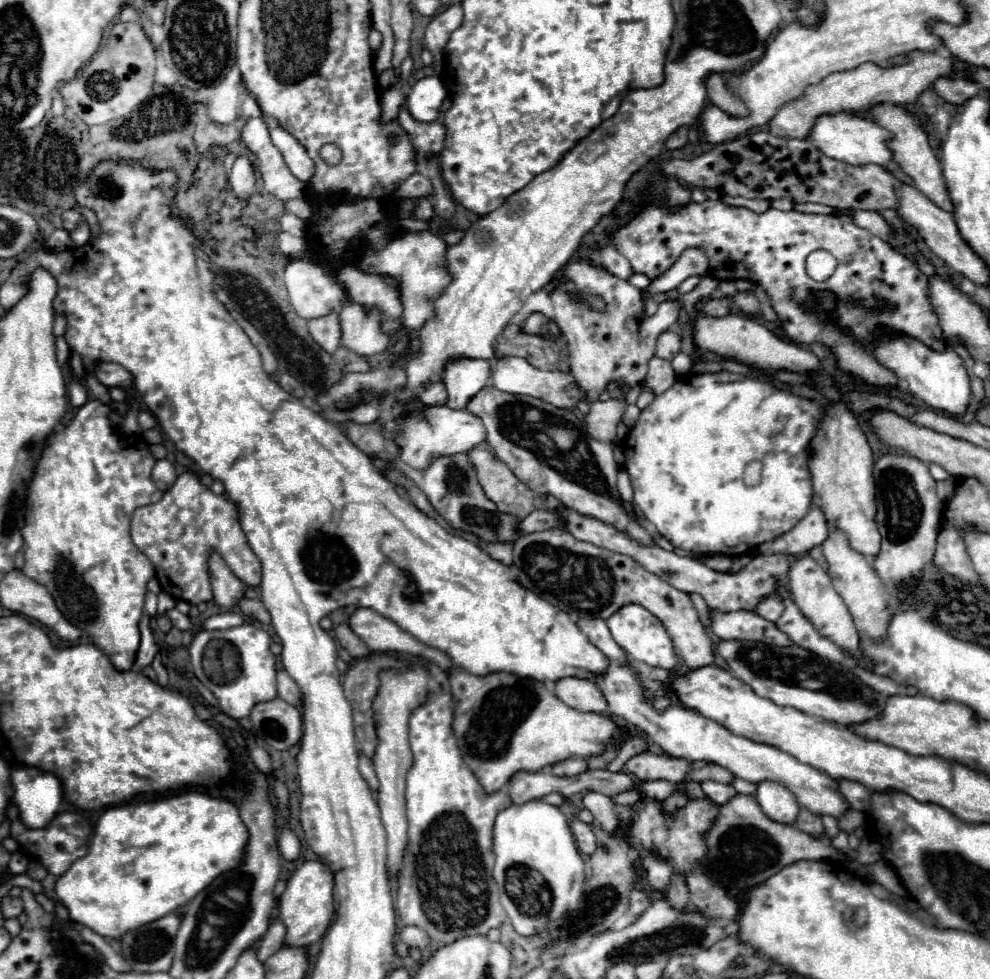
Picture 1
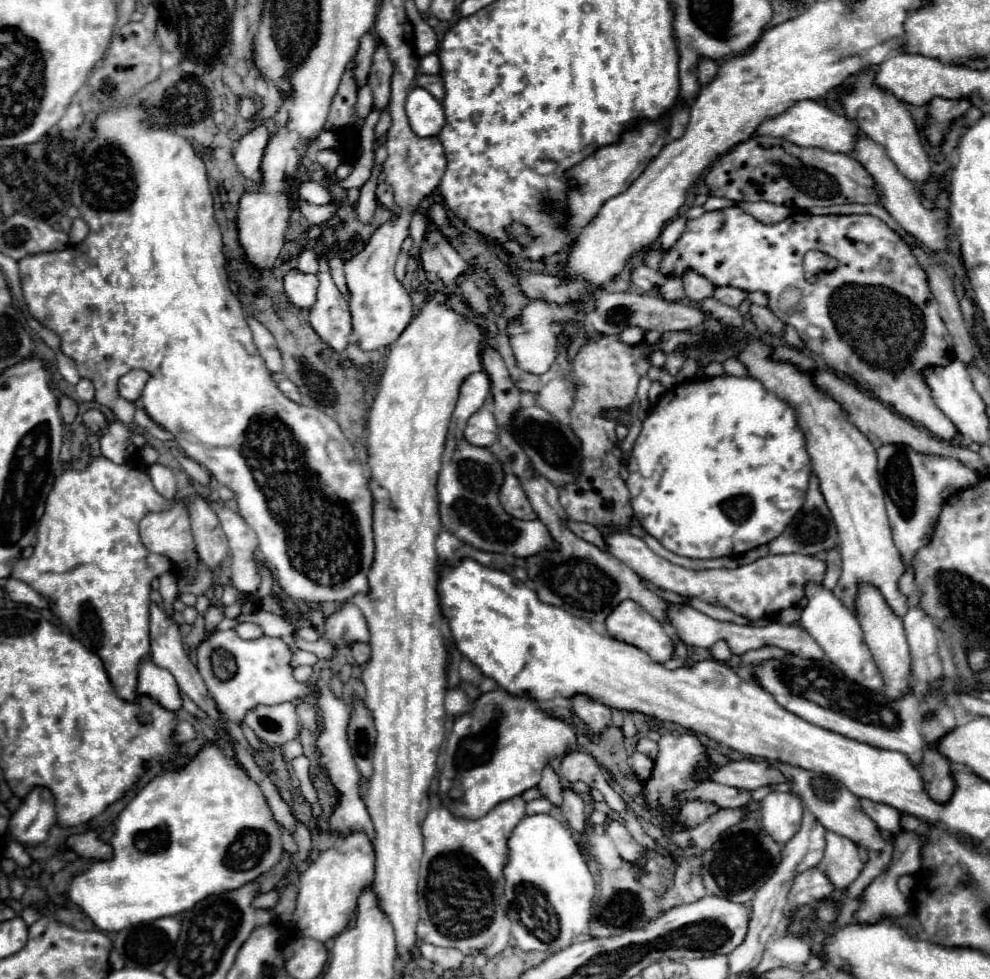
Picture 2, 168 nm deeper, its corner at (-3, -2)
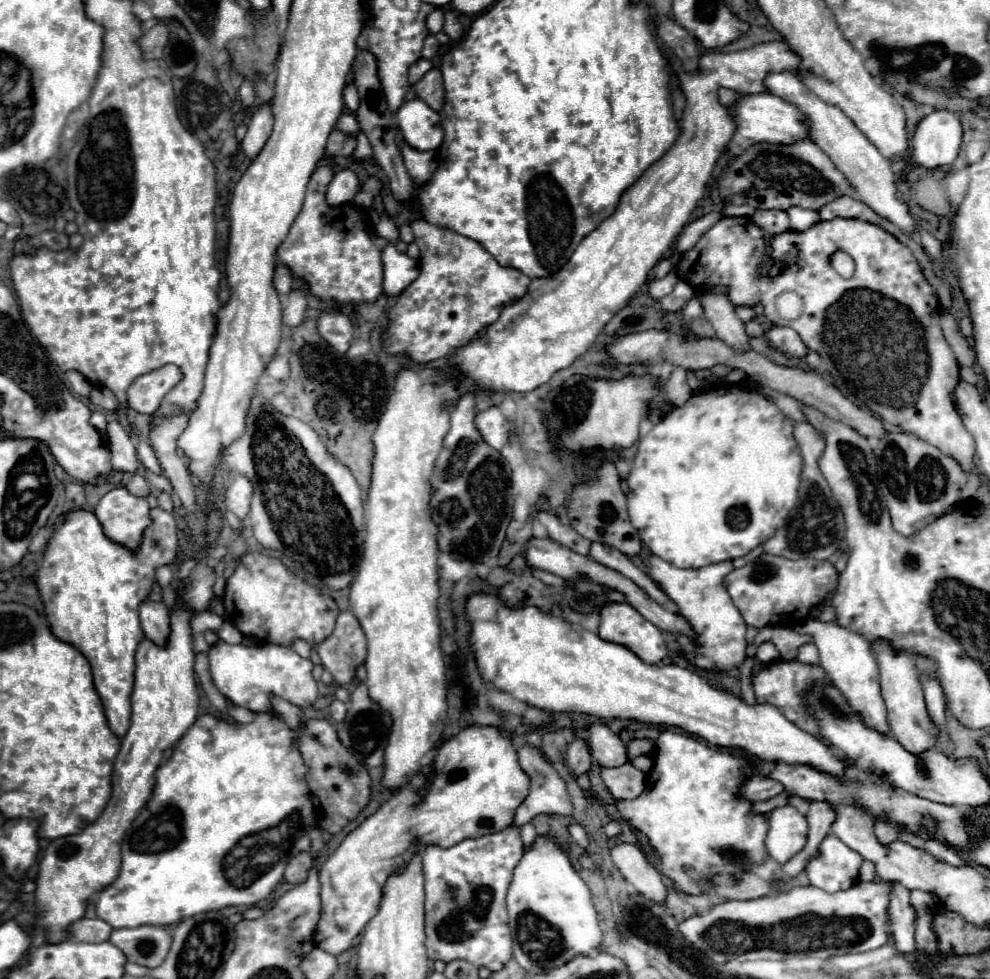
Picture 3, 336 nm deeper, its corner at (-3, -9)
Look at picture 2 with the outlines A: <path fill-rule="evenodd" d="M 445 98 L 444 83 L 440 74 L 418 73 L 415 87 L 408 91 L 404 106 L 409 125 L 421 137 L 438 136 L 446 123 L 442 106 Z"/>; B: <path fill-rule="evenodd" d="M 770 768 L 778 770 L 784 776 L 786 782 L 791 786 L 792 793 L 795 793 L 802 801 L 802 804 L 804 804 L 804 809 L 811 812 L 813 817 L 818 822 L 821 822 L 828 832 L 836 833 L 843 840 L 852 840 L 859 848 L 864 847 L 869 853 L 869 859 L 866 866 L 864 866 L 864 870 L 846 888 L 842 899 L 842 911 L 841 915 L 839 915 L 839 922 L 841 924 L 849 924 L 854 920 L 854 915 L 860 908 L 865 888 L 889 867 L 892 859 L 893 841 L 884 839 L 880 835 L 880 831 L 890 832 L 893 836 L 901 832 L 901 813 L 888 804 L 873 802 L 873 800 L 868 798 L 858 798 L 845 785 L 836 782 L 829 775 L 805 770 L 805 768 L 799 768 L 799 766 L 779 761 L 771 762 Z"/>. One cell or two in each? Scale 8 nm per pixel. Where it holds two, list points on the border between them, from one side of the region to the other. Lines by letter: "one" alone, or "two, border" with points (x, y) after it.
A: two, border (415, 86), (423, 87), (441, 102)
B: two, border (859, 798), (860, 808), (879, 831)

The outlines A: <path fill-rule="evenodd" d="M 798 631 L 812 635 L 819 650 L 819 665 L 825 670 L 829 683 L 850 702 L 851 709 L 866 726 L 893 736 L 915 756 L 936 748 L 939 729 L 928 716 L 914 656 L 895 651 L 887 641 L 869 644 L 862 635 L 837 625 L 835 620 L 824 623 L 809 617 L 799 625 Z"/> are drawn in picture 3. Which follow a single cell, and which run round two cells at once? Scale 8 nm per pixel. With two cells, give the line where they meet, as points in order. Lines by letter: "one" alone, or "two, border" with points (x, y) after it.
A: two, border (871, 644), (870, 649), (878, 666), (879, 692), (887, 711), (889, 734)

